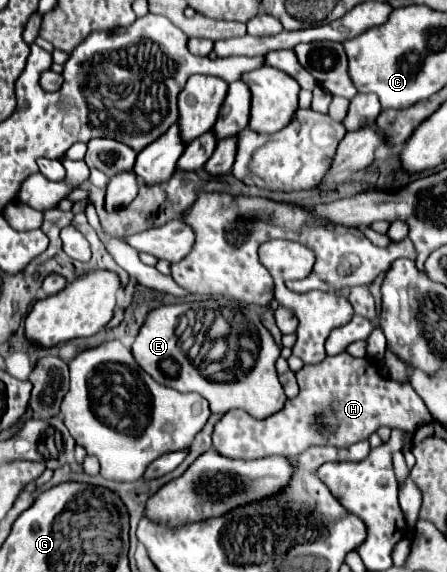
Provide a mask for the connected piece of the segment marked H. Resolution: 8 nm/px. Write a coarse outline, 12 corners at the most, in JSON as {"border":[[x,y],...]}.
{"border":[[347,352],[303,366],[299,394],[255,420],[229,410],[213,448],[295,458],[431,414],[409,382]]}

